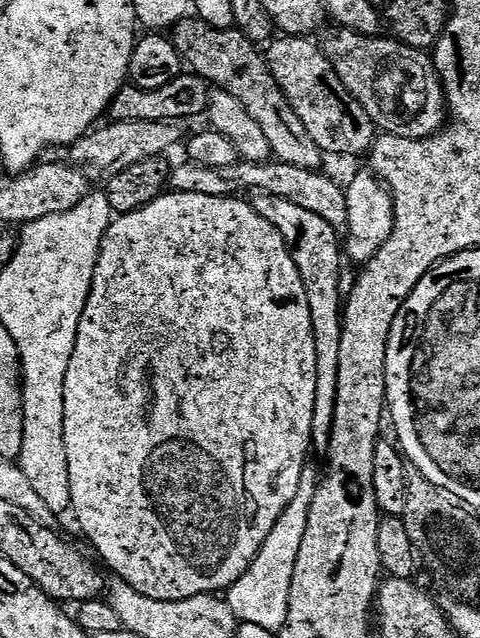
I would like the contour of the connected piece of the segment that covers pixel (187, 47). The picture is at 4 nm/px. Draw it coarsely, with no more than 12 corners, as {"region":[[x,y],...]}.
{"region":[[195,16],[172,27],[182,63],[231,92],[276,161],[322,169],[258,43]]}

